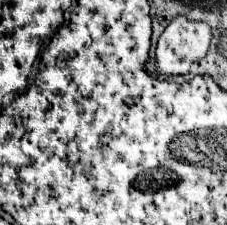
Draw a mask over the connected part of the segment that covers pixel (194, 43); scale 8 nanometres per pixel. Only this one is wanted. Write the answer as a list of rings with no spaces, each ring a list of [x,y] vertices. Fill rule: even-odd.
[[[175,18],[161,34],[155,50],[155,68],[159,74],[187,74],[191,64],[207,54],[211,28],[205,22],[189,22]]]

